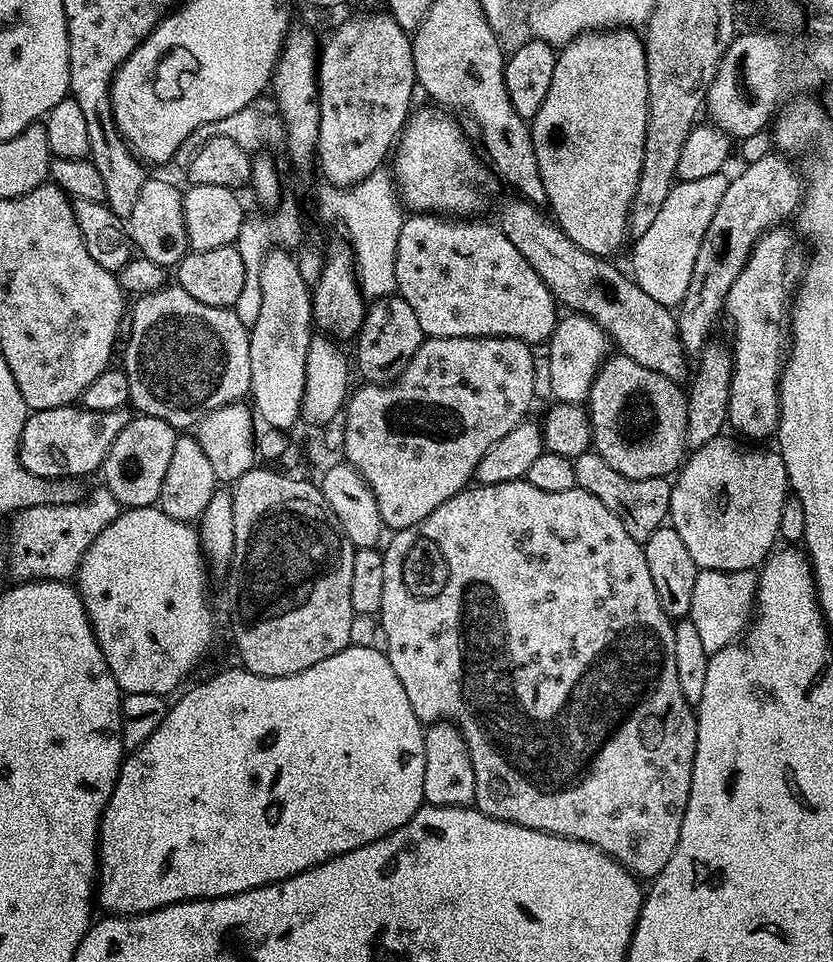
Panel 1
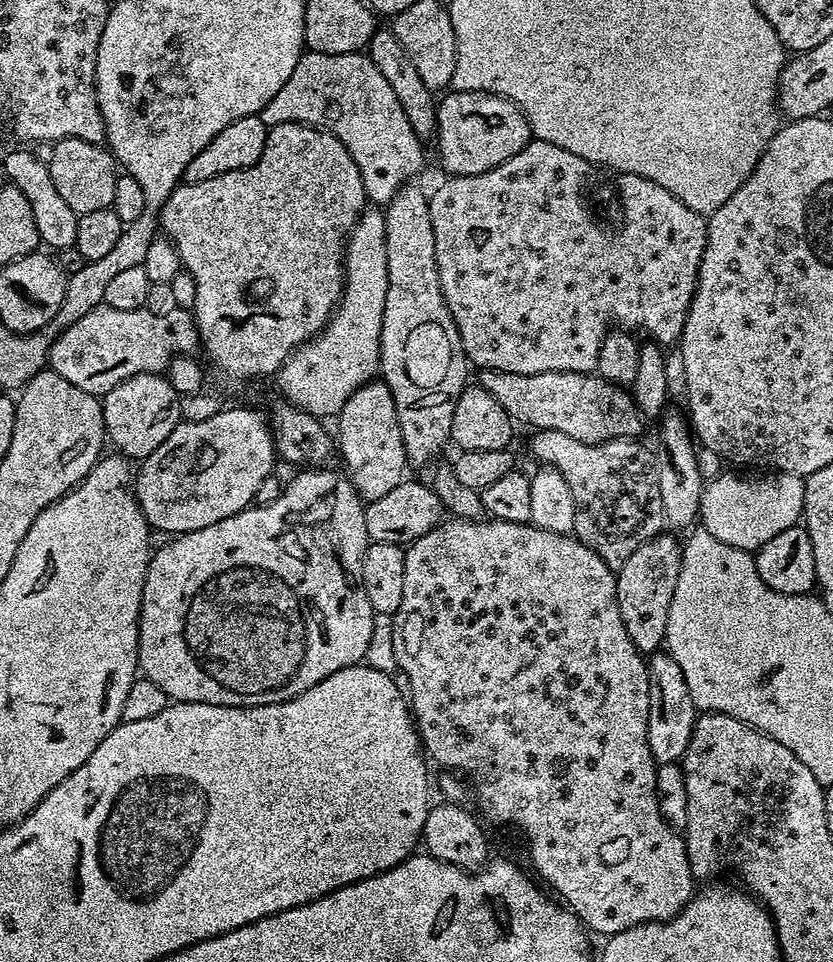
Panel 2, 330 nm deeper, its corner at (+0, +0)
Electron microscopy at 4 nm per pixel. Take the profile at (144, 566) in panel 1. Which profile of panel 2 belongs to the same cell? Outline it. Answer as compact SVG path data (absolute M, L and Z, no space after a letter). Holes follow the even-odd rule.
M308 466L300 472L292 481L283 485L280 496L274 498L269 504L256 504L243 508L242 511L231 520L223 520L222 522L214 522L210 526L202 526L202 530L194 530L193 532L179 533L175 538L169 539L168 543L161 544L153 551L152 561L148 564L146 570L146 582L142 586L142 606L140 607L140 629L138 630L138 650L136 651L136 659L138 661L139 671L142 673L143 679L155 682L162 690L166 690L169 701L179 702L181 704L213 704L214 706L238 706L239 708L249 708L250 706L262 706L263 704L273 704L274 702L286 702L290 698L294 698L298 694L302 694L306 690L310 690L310 686L314 686L318 682L322 682L322 678L326 678L330 674L334 674L338 670L342 670L351 664L359 664L365 659L367 654L367 646L370 644L371 631L374 630L375 615L370 606L370 598L366 598L366 590L360 585L362 582L362 558L364 551L369 546L369 538L366 534L366 518L364 517L364 504L360 496L356 493L356 487L352 485L352 481L348 479L343 471L331 472L328 466Z

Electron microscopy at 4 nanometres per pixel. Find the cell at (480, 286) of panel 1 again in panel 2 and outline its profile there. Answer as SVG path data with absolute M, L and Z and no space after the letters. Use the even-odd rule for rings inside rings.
M529 139L528 145L522 150L518 150L518 154L514 154L514 158L510 158L506 162L502 162L498 166L494 166L494 170L486 170L482 174L474 174L473 176L448 176L445 184L440 184L436 189L431 189L428 205L430 206L430 222L434 222L434 254L438 262L438 278L442 286L442 294L446 306L450 310L450 314L456 323L458 334L462 338L462 346L464 354L468 358L469 365L475 366L480 370L491 370L494 372L509 372L510 374L542 374L543 372L596 372L596 363L598 362L598 354L605 336L610 331L608 323L613 320L613 325L619 326L624 330L636 330L632 328L640 327L645 332L649 341L655 342L661 346L672 346L679 341L684 323L686 322L686 314L688 307L692 301L692 296L696 292L696 279L698 278L698 270L702 262L702 254L706 250L706 242L708 241L708 221L701 213L695 212L690 206L686 206L678 198L674 198L674 194L670 194L670 190L662 190L662 186L658 186L658 182L650 182L650 178L642 178L638 174L623 173L619 177L620 180L616 184L616 192L620 195L620 225L617 228L607 228L604 224L599 224L592 217L592 212L588 209L588 200L584 197L584 191L588 188L588 171L590 165L587 160L578 158L578 154L570 154L570 150L562 150L562 146L554 146L554 142L546 142L545 140Z

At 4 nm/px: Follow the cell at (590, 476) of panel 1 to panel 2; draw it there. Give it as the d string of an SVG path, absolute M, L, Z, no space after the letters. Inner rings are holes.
M545 428L533 431L532 435L532 452L537 456L539 463L541 465L548 465L550 467L554 467L558 470L559 474L562 474L562 477L565 478L567 485L570 488L570 491L574 498L574 506L576 507L576 513L574 514L574 535L577 540L581 540L583 544L586 546L590 546L590 550L594 550L594 554L598 554L604 561L613 568L613 570L619 570L622 566L622 562L626 562L626 558L630 558L630 554L634 554L634 550L638 550L638 546L642 546L642 542L646 542L650 538L654 538L655 536L661 533L661 530L665 527L664 523L664 507L662 506L662 493L658 491L658 470L656 469L656 458L655 455L650 451L647 452L646 449L643 448L642 445L639 444L639 439L636 438L625 438L623 440L607 440L606 442L602 442L601 444L587 444L586 442L578 442L578 438L570 438L570 434L562 434L562 430L546 430Z

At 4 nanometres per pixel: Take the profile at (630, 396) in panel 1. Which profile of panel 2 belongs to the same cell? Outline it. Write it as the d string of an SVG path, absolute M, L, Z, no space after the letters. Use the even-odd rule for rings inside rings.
M484 370L479 373L479 387L486 389L494 398L498 398L502 410L517 425L529 424L529 429L562 430L578 442L601 444L607 440L623 440L637 435L642 417L636 401L627 387L610 382L604 376L590 372L543 372L542 374L510 374Z

